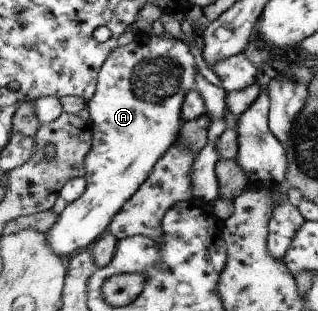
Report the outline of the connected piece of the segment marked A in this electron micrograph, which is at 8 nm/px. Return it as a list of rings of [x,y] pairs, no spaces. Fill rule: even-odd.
[[[144,31],[133,42],[114,48],[109,54],[99,71],[96,91],[86,101],[93,125],[92,145],[84,158],[85,192],[77,200],[67,203],[53,228],[46,233],[51,248],[62,259],[66,260],[67,254],[79,248],[89,248],[92,242],[109,230],[112,218],[147,180],[155,163],[176,143],[184,122],[182,104],[185,95],[195,89],[197,75],[195,57],[187,43],[168,37],[166,33],[157,36],[154,32]]]

